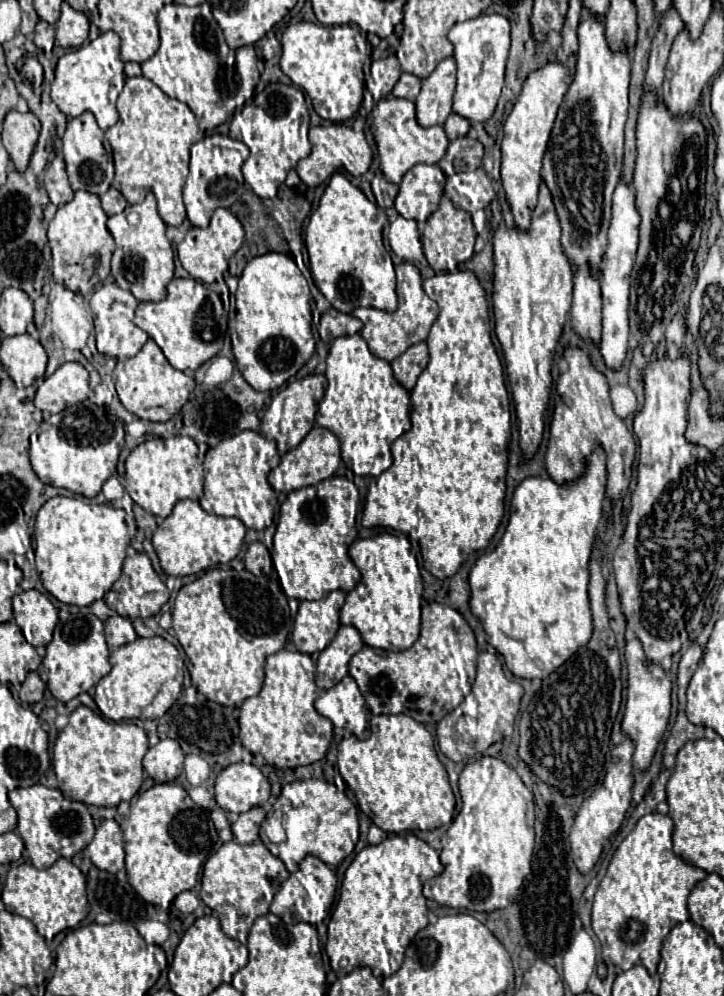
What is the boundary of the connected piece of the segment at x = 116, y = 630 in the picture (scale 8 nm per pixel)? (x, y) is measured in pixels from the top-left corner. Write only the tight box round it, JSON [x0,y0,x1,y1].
[104,616,138,650]

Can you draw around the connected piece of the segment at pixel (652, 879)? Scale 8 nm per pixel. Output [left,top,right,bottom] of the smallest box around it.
[592,812,706,976]

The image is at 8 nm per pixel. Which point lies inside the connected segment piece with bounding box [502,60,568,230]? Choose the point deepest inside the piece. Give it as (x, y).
(527, 129)

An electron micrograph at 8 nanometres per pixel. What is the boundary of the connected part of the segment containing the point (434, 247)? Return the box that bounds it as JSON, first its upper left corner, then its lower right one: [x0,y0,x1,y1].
[418,196,476,272]

